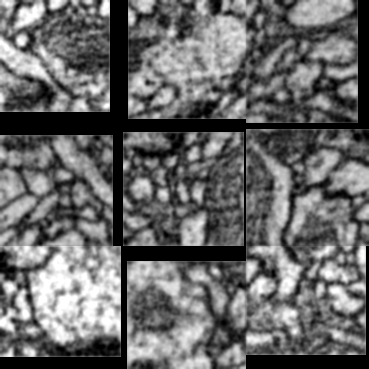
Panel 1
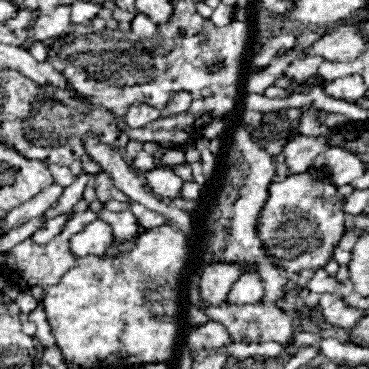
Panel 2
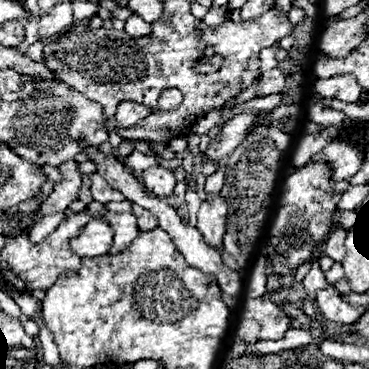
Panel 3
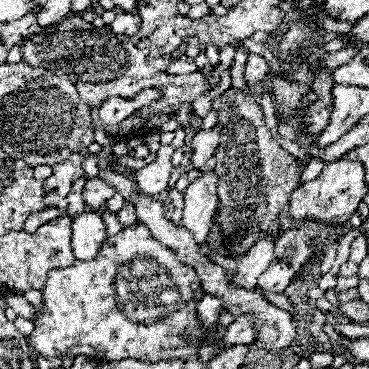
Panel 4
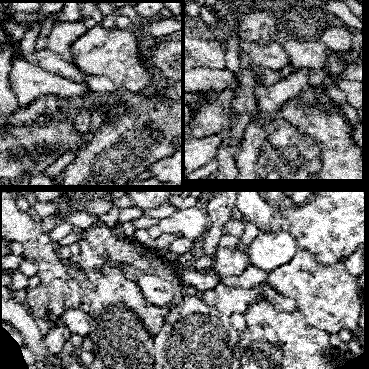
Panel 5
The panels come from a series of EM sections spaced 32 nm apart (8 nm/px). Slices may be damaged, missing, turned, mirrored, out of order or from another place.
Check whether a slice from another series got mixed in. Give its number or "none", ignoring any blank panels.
none

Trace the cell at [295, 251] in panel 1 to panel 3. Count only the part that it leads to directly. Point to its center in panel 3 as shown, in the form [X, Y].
[301, 215]

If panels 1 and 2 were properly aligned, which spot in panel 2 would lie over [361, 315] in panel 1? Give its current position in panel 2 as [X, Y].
[355, 328]

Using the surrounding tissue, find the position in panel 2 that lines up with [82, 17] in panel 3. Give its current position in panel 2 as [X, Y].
[84, 16]

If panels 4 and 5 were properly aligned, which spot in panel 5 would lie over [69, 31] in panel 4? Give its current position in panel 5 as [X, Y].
[111, 368]

